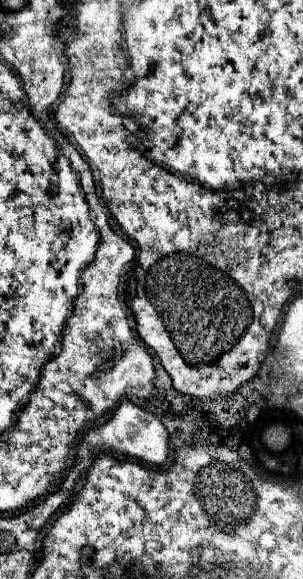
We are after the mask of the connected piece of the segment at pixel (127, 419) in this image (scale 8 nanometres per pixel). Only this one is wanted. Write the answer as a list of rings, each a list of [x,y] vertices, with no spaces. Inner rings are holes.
[[[122,399],[116,413],[104,425],[88,429],[86,443],[90,445],[90,449],[94,449],[94,453],[108,451],[108,453],[118,453],[118,455],[128,455],[128,457],[136,457],[136,459],[152,463],[152,465],[162,465],[168,457],[166,427],[160,423],[160,419],[156,415],[134,405],[130,399]]]

